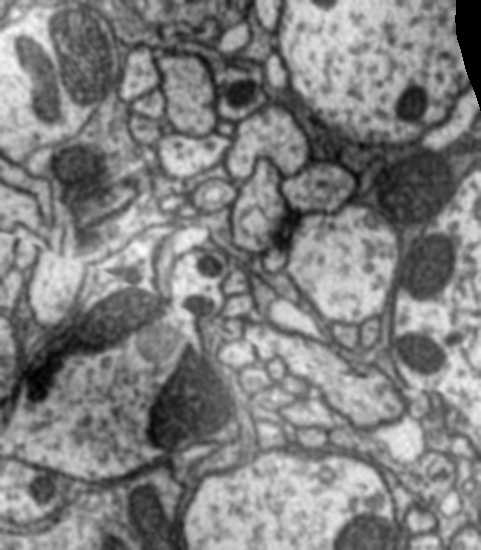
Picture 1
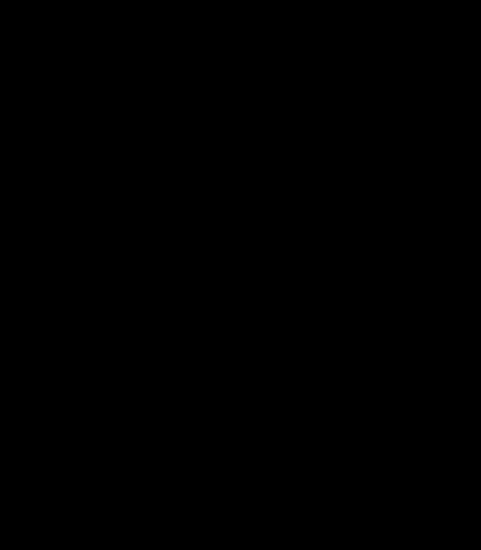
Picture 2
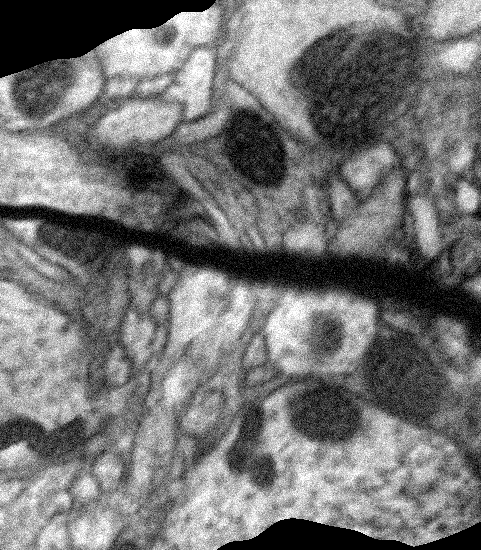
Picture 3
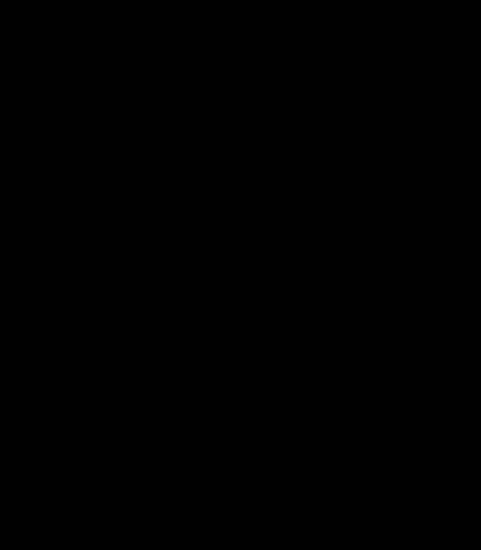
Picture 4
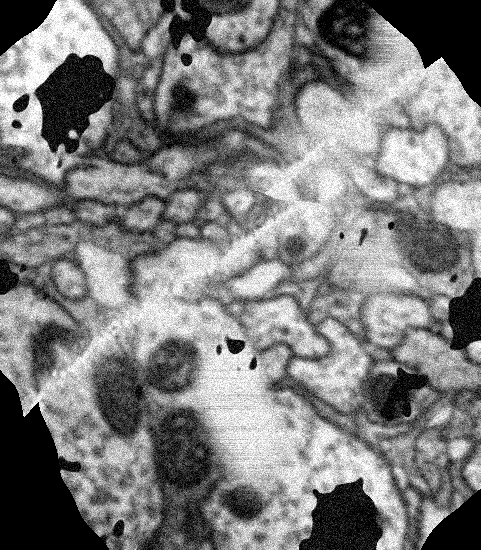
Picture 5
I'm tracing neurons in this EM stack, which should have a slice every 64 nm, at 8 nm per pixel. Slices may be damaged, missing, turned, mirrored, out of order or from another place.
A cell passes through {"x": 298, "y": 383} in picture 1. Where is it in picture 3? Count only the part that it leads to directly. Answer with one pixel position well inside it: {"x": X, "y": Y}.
{"x": 159, "y": 309}

